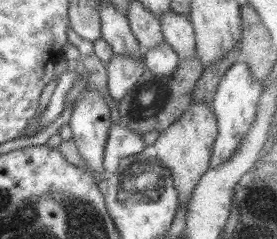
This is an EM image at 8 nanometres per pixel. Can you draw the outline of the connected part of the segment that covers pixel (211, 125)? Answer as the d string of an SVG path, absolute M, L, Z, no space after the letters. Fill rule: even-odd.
M192 101L183 115L171 124L154 144L157 150L156 158L171 170L175 189L178 191L178 200L188 210L188 202L203 177L210 170L210 159L213 146L218 136L217 118L212 107L205 101Z

